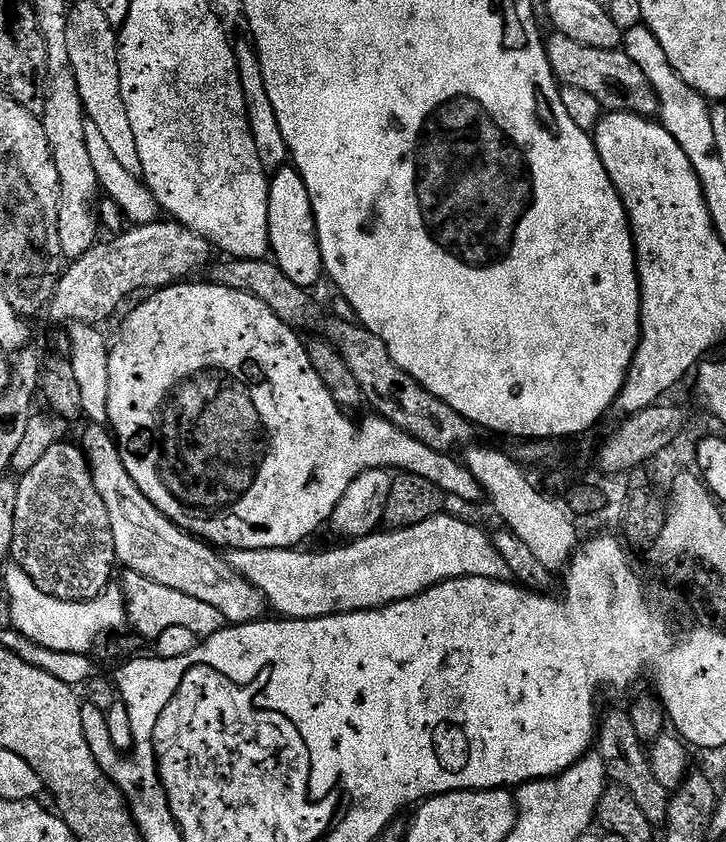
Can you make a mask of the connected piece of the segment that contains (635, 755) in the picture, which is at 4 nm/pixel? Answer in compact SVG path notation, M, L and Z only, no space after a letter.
M627 711L603 713L598 724L598 731L594 741L594 748L602 758L602 762L608 771L608 779L613 785L626 789L638 802L642 814L650 818L653 826L664 826L668 823L668 801L670 799L669 789L654 778L654 770L648 761L646 746L638 738L634 730L634 722Z

